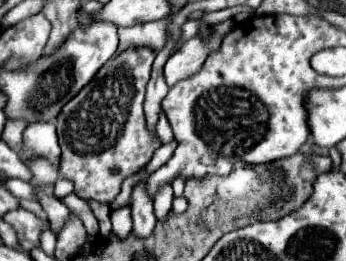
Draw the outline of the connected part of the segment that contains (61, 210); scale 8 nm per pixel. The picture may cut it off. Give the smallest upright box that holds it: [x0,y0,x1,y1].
[36,188,72,234]

